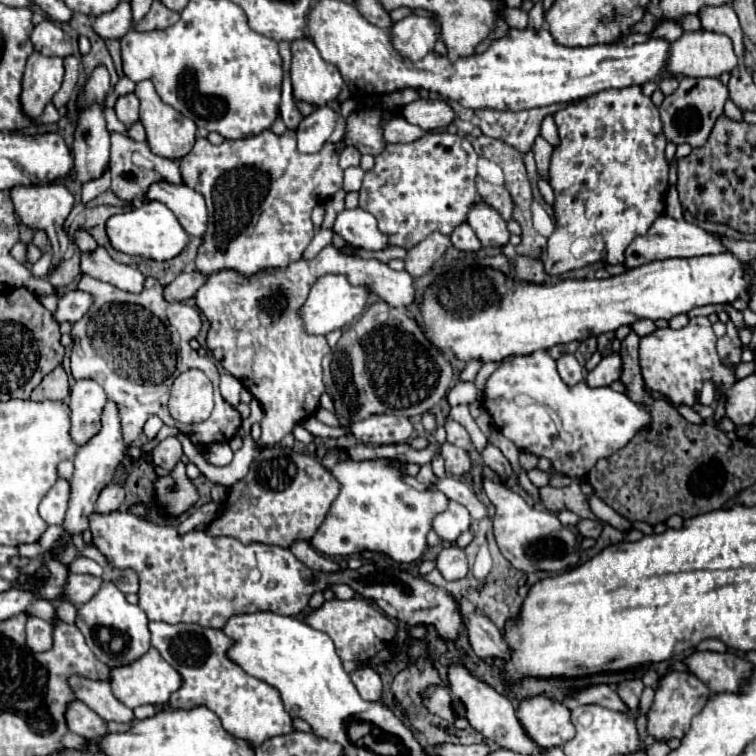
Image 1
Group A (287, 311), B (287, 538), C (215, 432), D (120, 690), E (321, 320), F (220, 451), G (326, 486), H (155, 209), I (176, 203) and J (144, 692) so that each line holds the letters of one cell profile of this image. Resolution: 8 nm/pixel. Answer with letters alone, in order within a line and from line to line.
A
B G
C
D J
E
F
H
I

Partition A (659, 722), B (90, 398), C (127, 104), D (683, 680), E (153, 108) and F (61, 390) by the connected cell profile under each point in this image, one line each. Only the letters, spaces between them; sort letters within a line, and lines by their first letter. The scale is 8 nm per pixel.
A D
B
C
E
F

